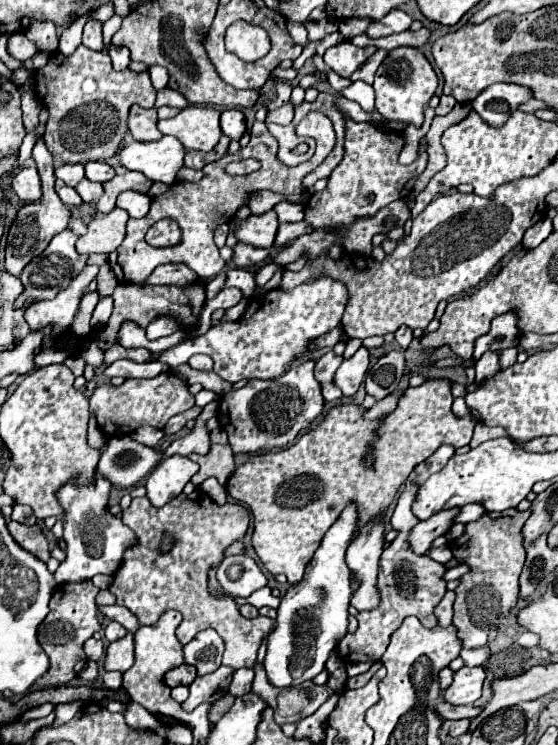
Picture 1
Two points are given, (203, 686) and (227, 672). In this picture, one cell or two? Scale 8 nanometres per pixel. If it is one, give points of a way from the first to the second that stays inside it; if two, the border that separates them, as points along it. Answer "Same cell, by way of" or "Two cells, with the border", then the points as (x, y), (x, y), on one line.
Same cell, by way of (215, 681)

